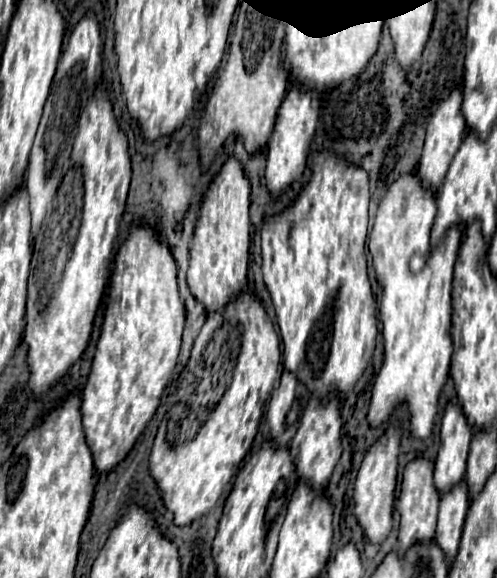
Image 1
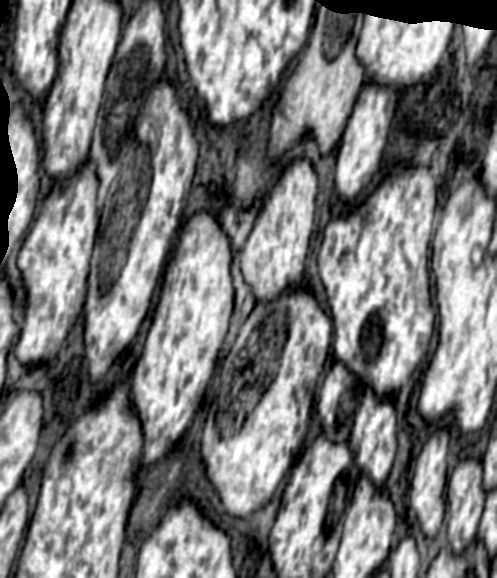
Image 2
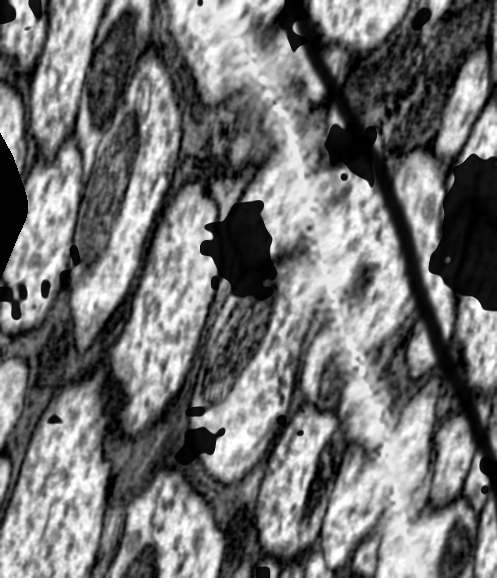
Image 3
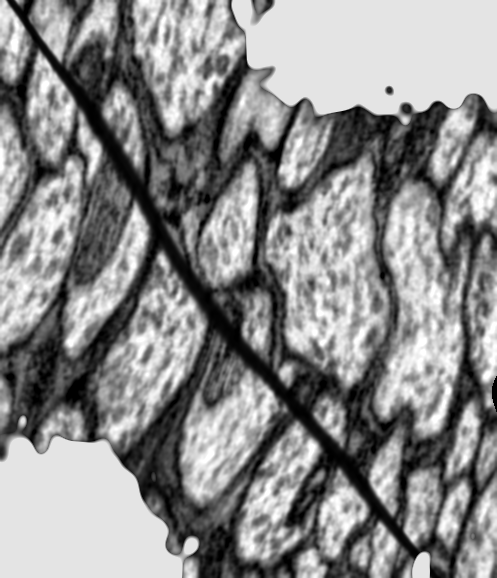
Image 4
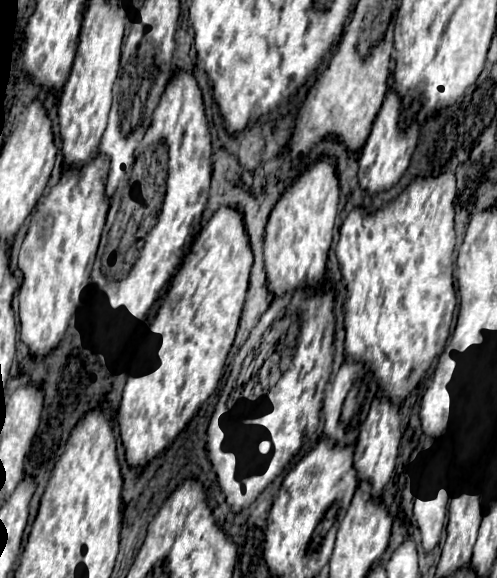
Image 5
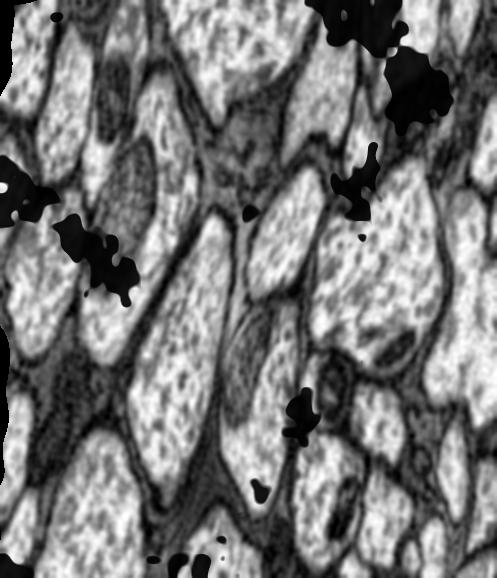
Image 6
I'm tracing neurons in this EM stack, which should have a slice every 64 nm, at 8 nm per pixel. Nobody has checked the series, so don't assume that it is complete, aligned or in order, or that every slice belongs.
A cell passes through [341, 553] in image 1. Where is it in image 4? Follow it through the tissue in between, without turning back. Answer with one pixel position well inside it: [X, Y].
[385, 540]

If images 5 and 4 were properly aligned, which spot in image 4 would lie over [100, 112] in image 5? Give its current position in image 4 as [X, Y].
[71, 110]

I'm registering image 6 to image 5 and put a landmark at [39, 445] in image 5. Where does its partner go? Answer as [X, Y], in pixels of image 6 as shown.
[40, 442]

